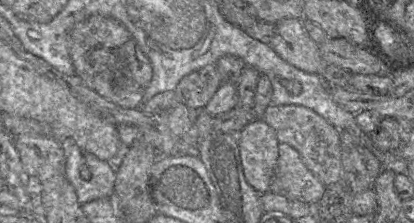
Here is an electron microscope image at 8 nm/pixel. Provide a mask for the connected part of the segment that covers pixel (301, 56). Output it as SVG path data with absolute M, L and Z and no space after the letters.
M303 19L279 21L271 47L289 64L307 73L323 76L327 65L320 55L318 44L306 32Z

